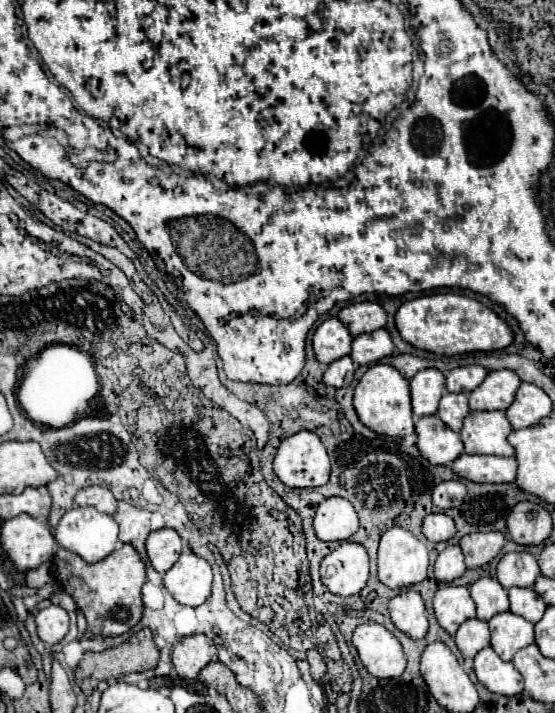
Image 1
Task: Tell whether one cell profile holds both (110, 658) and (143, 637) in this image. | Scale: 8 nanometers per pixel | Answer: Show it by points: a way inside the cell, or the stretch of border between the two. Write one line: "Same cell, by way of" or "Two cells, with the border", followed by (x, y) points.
Same cell, by way of (132, 652)

